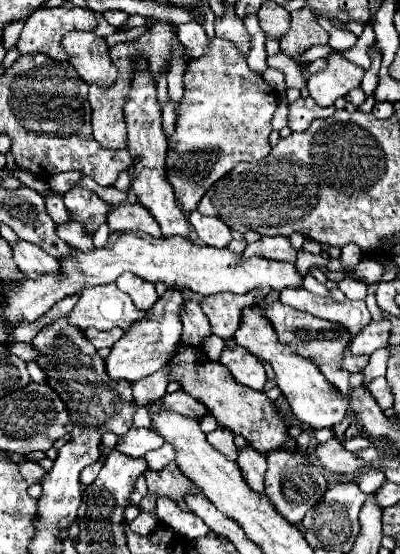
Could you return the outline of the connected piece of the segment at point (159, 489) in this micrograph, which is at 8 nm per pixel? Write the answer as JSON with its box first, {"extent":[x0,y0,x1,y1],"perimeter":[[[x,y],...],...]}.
{"extent":[139,463,191,513],"perimeter":[[[175,463],[167,465],[167,469],[163,469],[159,473],[147,469],[145,479],[147,479],[149,493],[143,497],[143,501],[139,505],[141,511],[153,513],[155,511],[155,497],[159,497],[159,495],[171,497],[173,501],[177,501],[181,505],[181,509],[187,511],[187,505],[183,503],[183,495],[191,491],[191,485],[189,485],[189,479],[175,467]]]}

